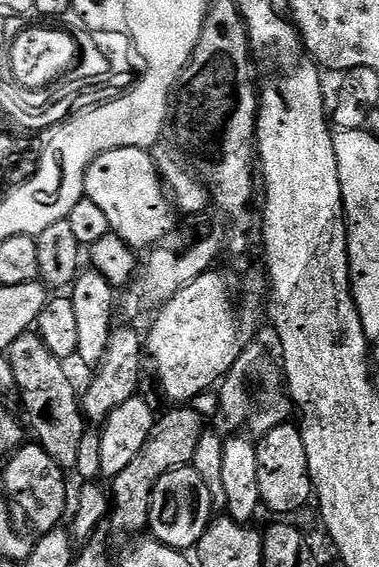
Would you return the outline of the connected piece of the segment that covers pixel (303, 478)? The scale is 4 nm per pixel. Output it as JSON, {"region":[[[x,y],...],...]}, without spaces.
{"region":[[[292,422],[271,429],[271,433],[260,436],[257,443],[259,453],[259,493],[262,504],[270,507],[277,517],[293,517],[300,507],[305,507],[314,498],[311,473],[307,465],[307,449],[303,449],[300,426]]]}

